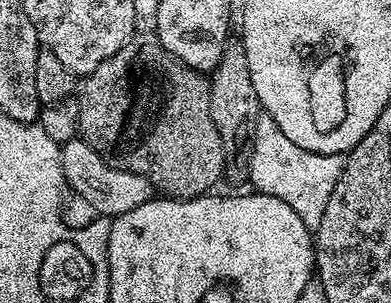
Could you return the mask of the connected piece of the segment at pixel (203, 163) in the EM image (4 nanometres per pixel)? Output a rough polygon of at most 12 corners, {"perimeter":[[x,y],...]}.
{"perimeter":[[135,34],[81,77],[78,131],[159,193],[228,168],[210,82]]}

